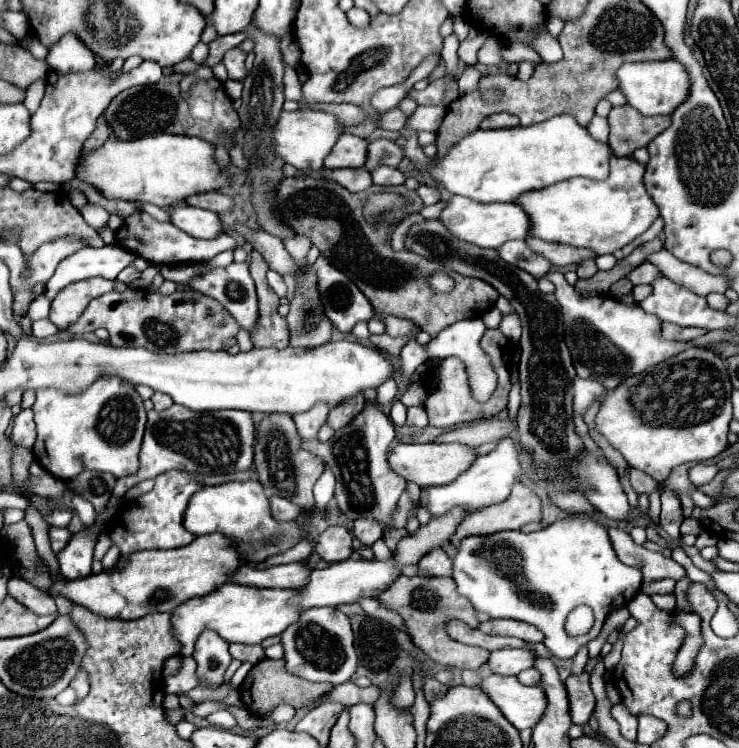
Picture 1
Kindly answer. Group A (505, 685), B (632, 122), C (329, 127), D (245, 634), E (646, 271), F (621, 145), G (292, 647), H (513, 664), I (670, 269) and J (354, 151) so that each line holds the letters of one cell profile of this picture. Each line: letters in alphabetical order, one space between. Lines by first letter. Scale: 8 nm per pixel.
A
B F
C
D
E
G
H
I
J

